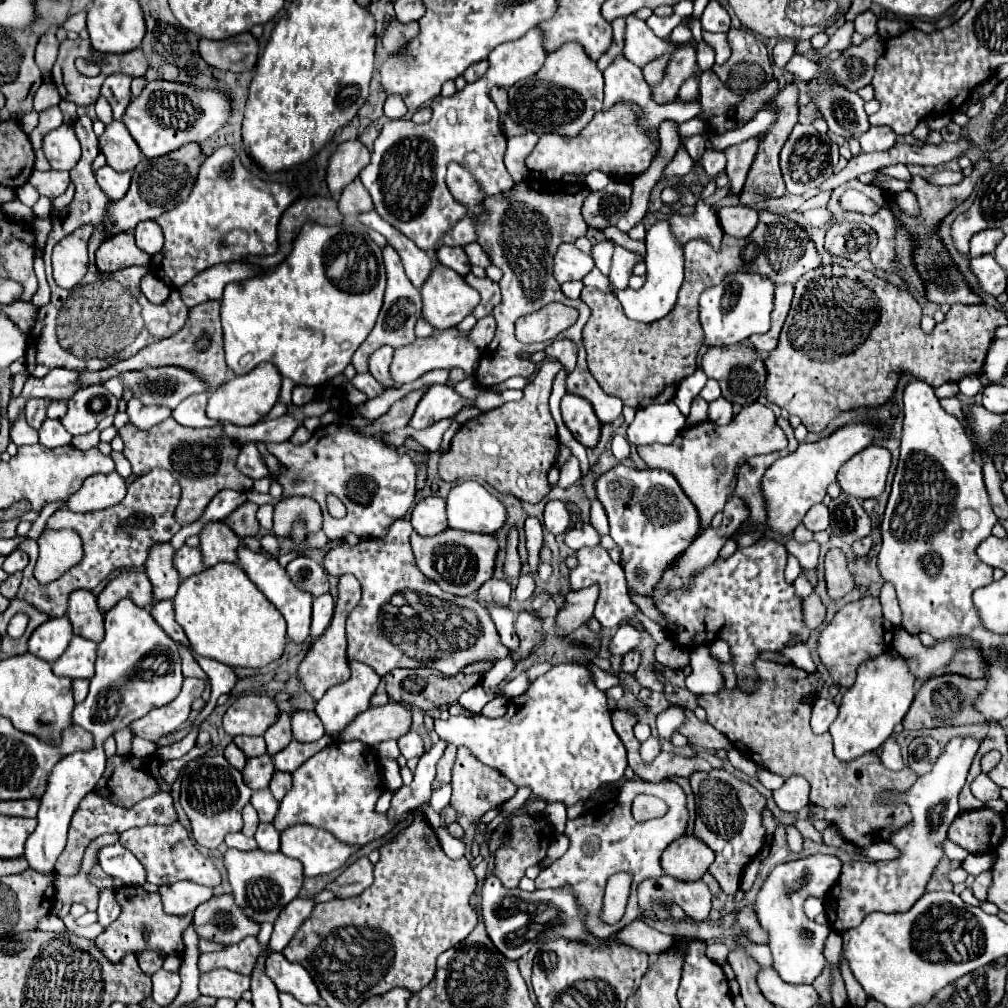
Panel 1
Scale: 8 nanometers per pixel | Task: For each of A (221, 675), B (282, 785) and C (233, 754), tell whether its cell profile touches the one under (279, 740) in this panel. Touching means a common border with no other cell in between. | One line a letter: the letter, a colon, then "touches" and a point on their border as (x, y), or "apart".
A: apart
B: apart
C: apart

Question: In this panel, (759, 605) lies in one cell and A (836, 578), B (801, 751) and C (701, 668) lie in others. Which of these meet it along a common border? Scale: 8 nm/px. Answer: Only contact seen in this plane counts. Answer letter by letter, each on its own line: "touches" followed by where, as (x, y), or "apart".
A: apart
B: touches (755, 681)
C: touches (702, 643)

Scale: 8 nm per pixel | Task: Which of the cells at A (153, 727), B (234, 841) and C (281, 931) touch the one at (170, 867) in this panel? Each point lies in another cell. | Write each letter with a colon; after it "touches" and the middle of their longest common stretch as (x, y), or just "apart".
A: apart
B: apart
C: apart

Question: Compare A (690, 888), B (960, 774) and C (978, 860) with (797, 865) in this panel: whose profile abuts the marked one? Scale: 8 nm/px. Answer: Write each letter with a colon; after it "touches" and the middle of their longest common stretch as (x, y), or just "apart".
A: apart
B: touches (836, 881)
C: apart

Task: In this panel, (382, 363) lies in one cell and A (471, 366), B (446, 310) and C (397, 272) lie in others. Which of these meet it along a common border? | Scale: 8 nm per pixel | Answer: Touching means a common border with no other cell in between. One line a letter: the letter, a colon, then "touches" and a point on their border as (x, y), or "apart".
A: touches (390, 366)
B: apart
C: touches (375, 351)

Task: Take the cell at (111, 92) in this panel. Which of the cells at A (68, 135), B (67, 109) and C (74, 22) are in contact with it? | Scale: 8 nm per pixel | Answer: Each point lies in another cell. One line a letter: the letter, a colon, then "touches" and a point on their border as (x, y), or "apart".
A: apart
B: apart
C: apart

